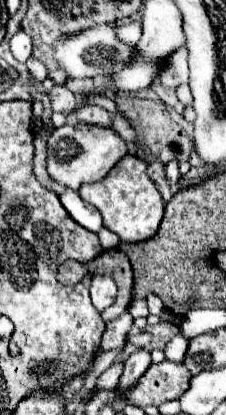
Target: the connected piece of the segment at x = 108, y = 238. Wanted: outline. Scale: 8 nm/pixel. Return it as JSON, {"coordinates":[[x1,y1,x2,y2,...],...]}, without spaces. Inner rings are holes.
{"coordinates":[[103,228,97,236,99,236,99,242,101,242,103,250,113,250,113,248,119,246,119,236,115,236,115,234,113,234,111,230,107,230,107,228]]}

